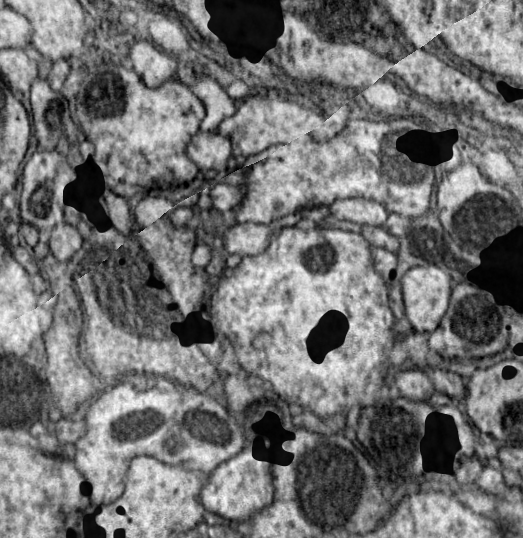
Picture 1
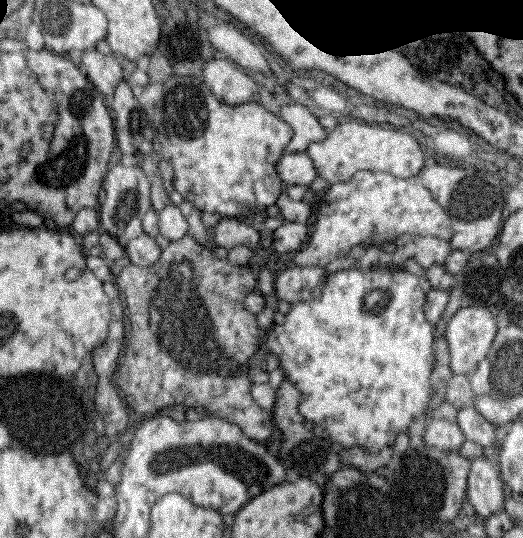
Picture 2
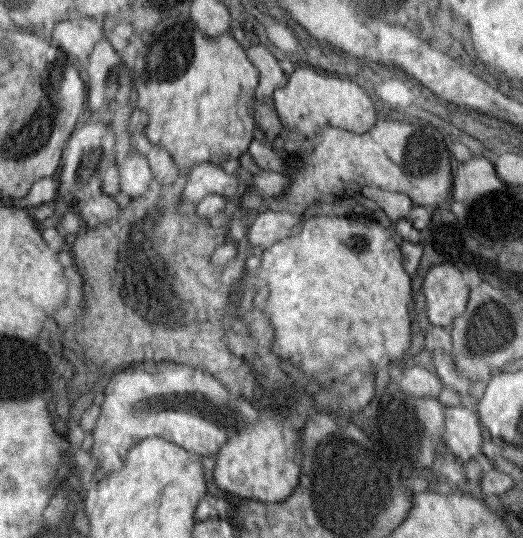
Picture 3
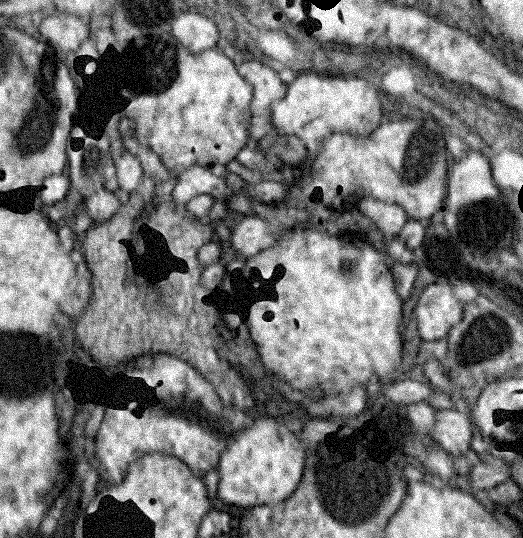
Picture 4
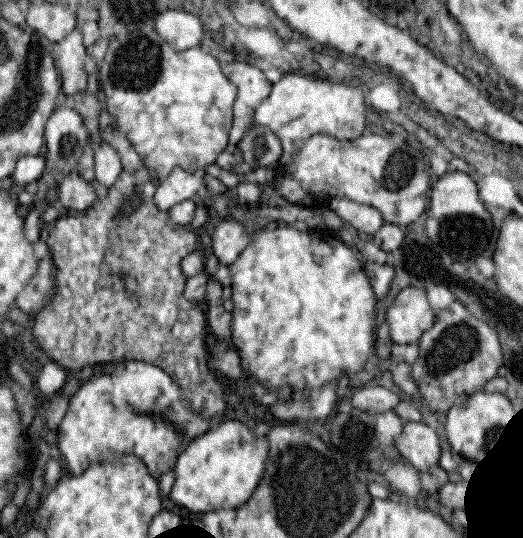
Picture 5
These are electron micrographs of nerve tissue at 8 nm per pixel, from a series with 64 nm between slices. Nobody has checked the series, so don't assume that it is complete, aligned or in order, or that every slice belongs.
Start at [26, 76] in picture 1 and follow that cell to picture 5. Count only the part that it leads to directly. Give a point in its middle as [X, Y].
[55, 22]

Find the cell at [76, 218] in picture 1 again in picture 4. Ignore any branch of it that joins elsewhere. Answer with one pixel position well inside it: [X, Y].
[111, 178]

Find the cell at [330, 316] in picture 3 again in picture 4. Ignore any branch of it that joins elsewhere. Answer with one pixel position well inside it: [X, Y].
[326, 320]

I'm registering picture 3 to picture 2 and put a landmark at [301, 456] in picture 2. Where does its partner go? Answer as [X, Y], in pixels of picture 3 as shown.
[275, 400]

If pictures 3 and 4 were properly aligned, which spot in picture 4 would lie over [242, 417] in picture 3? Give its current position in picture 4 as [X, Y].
[238, 425]

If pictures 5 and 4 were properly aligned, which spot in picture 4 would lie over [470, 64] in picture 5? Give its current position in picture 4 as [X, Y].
[482, 24]

